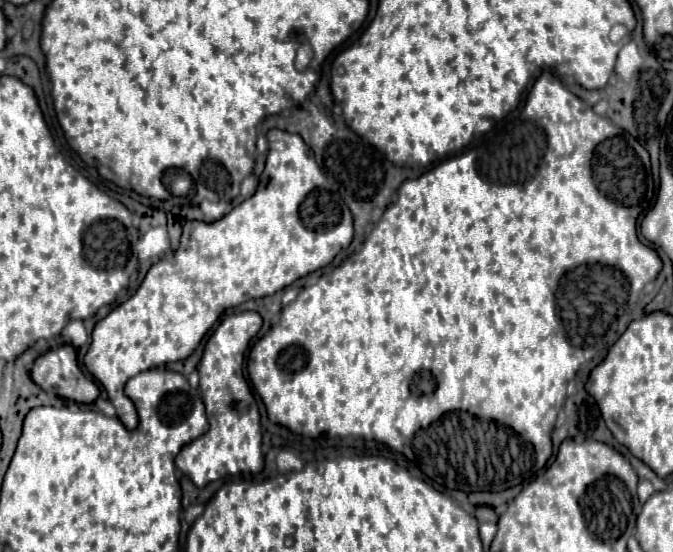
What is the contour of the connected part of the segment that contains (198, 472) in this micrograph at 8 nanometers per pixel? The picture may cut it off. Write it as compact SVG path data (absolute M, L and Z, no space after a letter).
M255 311L227 315L209 337L203 359L199 363L199 387L203 393L203 403L207 409L209 431L185 445L175 459L175 465L197 485L205 487L211 481L239 475L239 473L259 473L263 469L261 453L261 425L259 409L255 397L243 377L243 357L249 341L261 329L263 319Z

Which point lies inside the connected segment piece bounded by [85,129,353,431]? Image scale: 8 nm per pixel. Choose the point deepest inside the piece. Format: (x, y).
(296, 223)

